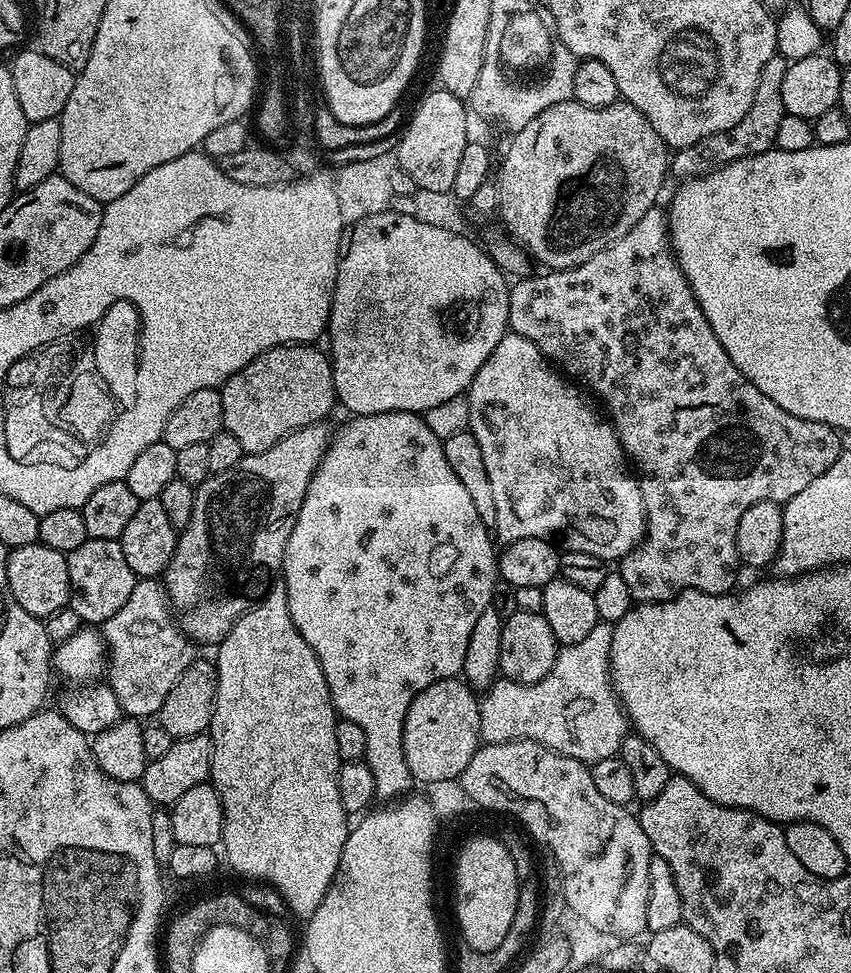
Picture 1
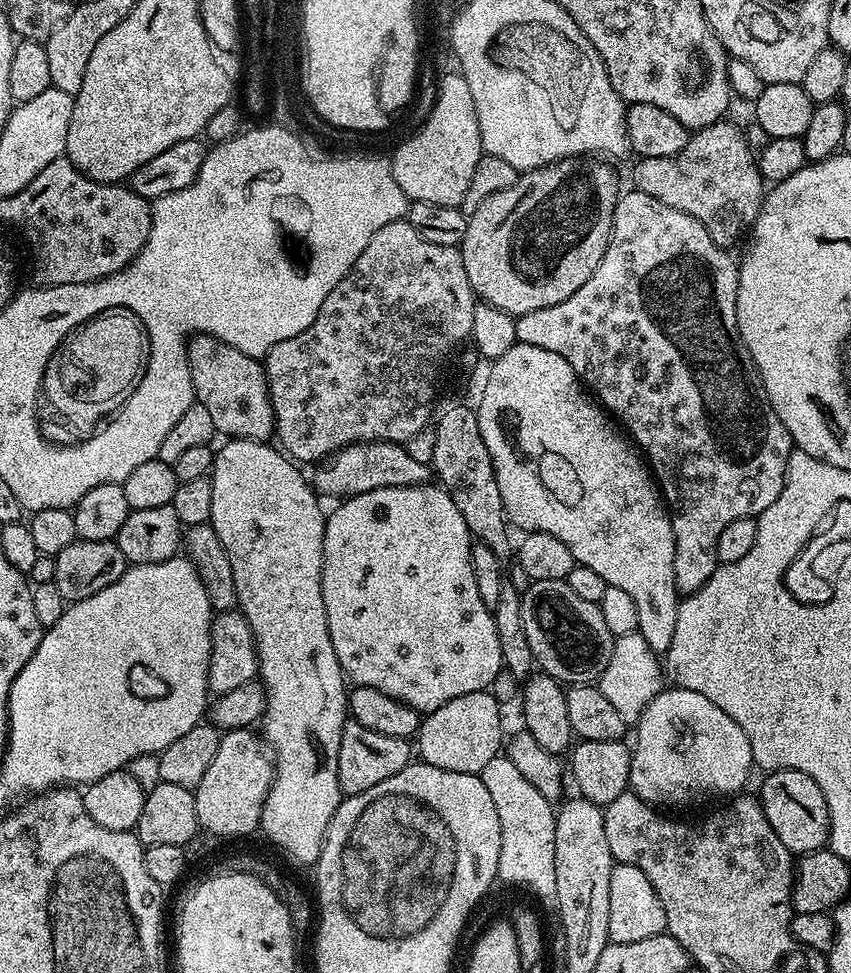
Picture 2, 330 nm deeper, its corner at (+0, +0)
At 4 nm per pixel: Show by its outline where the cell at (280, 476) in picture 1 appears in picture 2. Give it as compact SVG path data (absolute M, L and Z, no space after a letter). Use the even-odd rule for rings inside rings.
M375 440L369 444L351 444L339 448L332 456L315 465L316 473L311 473L310 483L321 497L336 496L347 498L357 496L366 490L378 490L386 486L414 486L426 484L434 473L427 464L417 462L403 444Z

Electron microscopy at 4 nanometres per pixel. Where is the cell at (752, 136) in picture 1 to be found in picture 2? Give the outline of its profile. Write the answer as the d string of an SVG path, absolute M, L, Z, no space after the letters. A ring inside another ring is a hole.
M725 118L695 129L676 156L642 156L632 168L635 191L650 194L658 198L658 202L666 202L666 206L674 206L674 210L698 218L716 245L727 249L745 239L758 218L766 195L766 181L760 175L760 166L745 129L731 124L730 120Z

